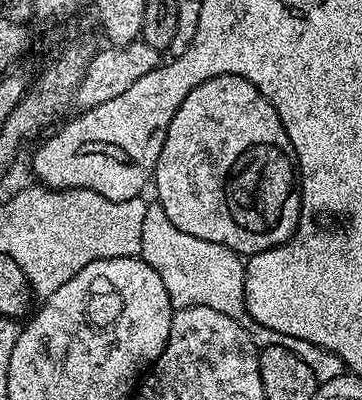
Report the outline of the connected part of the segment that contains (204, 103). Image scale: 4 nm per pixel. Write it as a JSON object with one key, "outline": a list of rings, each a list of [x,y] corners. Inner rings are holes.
{"outline":[[[239,75],[212,77],[191,86],[168,125],[153,171],[153,189],[158,194],[157,206],[168,213],[168,221],[180,233],[216,241],[243,257],[258,255],[291,239],[302,208],[302,180],[292,141],[288,141],[274,106],[258,92],[256,85]]]}

